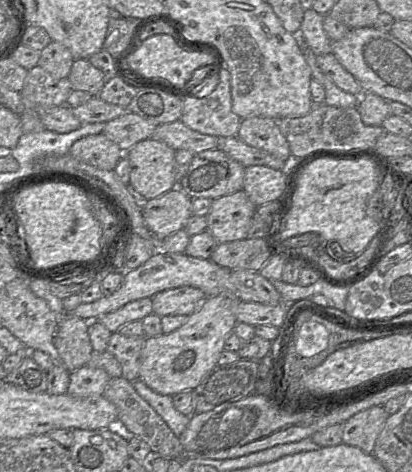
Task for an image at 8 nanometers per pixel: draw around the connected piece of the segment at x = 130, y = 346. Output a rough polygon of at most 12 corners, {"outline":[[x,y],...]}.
{"outline":[[112,333],[107,351],[122,367],[122,376],[140,377],[146,337]]}

